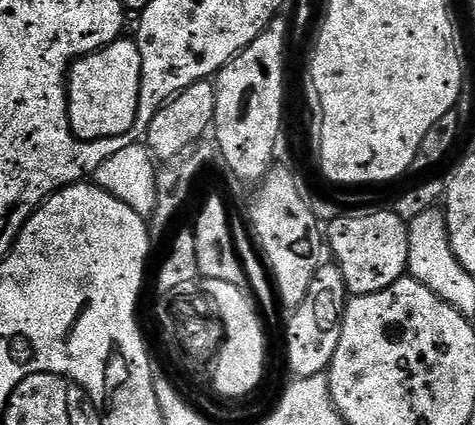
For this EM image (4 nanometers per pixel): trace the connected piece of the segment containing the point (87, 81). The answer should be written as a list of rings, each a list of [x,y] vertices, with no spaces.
[[[119,37],[115,42],[70,64],[67,76],[69,127],[85,142],[110,139],[134,130],[138,122],[138,99],[142,81],[142,53],[134,40]]]

